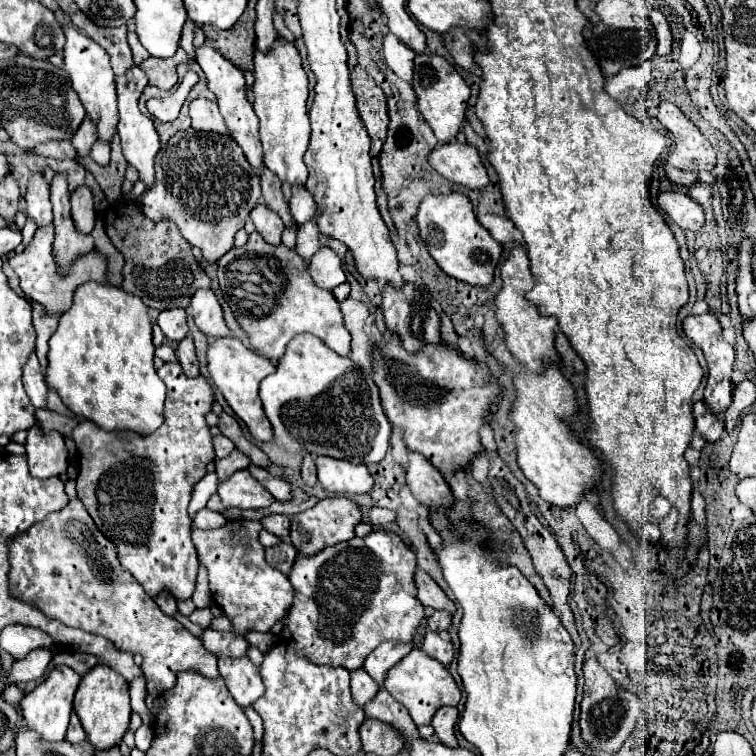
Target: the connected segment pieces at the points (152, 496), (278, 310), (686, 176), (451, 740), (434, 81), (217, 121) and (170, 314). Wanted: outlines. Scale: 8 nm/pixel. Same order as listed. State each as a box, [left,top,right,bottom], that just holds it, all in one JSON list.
[[73,362,215,600],[219,232,351,360],[657,102,715,186],[431,706,459,748],[413,54,469,142],[189,98,229,134],[157,308,189,342]]

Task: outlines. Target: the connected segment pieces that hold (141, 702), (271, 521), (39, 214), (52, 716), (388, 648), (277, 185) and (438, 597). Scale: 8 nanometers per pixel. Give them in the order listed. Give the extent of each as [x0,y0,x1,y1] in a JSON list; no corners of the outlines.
[[129,674,154,726],[261,514,289,540],[25,174,53,228],[21,666,81,742],[363,642,413,688],[257,166,291,226],[415,570,455,612]]

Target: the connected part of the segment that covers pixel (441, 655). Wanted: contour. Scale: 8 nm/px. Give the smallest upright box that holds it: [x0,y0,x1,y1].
[423,630,453,666]

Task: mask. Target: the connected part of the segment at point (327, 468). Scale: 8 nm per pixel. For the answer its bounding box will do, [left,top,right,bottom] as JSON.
[315,456,373,496]

